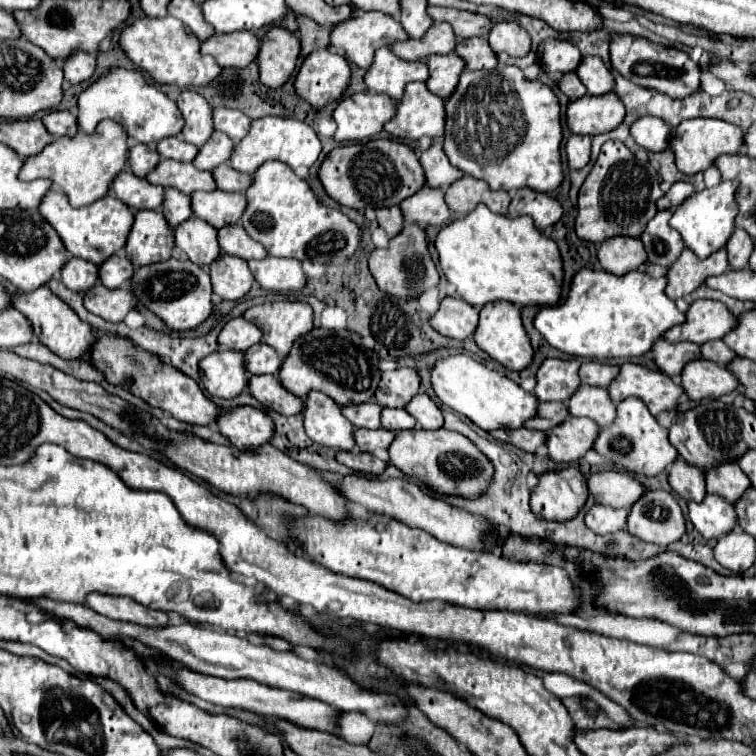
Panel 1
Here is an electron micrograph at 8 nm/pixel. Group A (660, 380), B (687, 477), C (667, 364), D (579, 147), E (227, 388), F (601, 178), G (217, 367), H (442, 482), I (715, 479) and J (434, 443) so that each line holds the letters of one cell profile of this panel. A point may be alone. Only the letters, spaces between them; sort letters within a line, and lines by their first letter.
A
B
C
D
E G
F
H J
I

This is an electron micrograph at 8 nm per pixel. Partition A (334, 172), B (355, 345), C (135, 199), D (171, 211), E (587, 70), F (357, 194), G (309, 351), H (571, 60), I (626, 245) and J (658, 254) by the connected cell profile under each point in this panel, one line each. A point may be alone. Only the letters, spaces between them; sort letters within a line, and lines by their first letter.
A F
B G
C
D
E
H
I
J

